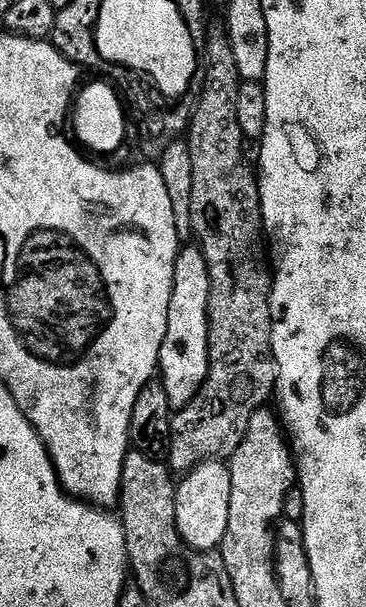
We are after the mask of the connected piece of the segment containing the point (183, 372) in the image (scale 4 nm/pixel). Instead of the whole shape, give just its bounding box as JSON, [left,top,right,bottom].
[158,245,209,409]

